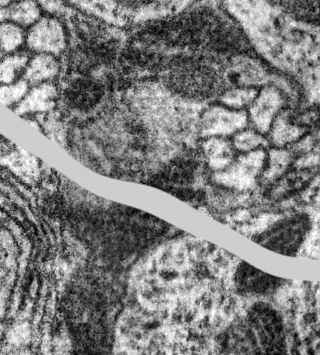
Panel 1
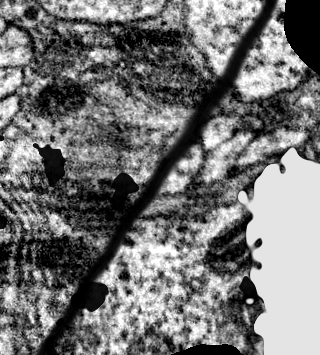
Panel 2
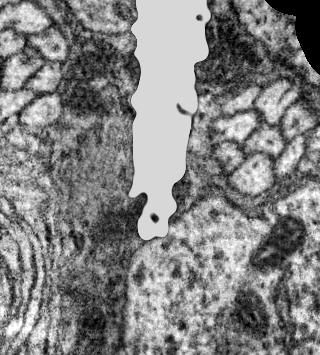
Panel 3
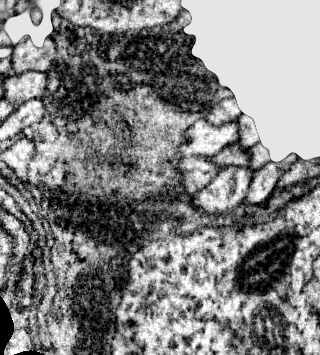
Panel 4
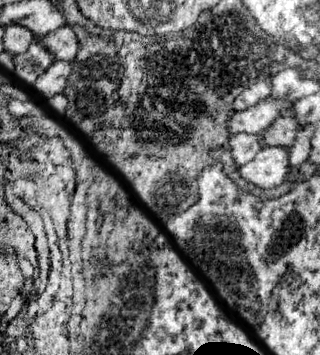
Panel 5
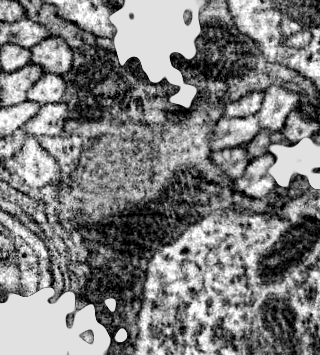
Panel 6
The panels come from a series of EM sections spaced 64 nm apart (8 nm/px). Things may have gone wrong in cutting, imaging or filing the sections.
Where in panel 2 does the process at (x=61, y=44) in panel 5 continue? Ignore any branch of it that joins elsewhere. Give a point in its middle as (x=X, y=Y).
(x=14, y=49)

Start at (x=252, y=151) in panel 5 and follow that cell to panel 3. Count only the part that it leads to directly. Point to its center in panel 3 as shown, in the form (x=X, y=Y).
(x=230, y=155)

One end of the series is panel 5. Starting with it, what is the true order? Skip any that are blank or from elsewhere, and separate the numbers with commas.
5, 3, 6, 1, 4, 2

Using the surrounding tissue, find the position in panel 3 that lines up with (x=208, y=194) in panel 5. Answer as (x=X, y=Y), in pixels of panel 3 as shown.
(x=204, y=195)

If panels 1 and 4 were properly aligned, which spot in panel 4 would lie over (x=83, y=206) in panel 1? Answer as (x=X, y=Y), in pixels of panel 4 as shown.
(x=86, y=198)

